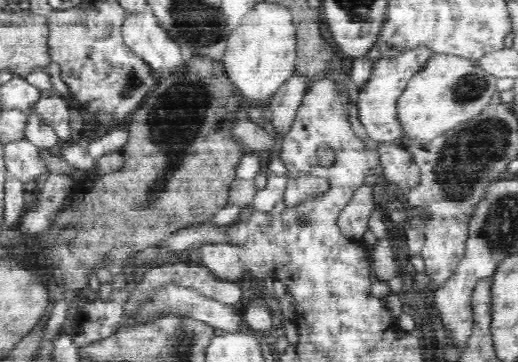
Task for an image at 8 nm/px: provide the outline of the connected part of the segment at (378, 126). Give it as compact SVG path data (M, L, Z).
M426 46L416 47L412 51L406 51L396 59L379 59L373 65L372 75L364 88L359 92L357 109L359 119L366 129L367 135L379 143L392 142L401 137L400 126L396 121L395 105L400 93L406 87L408 80L422 71L432 59L433 53Z

